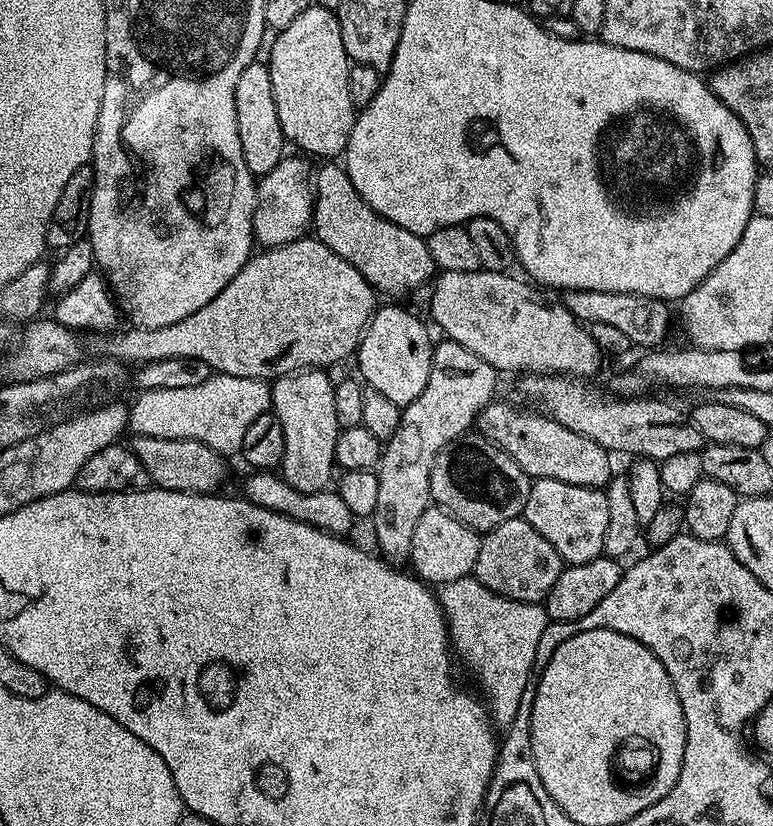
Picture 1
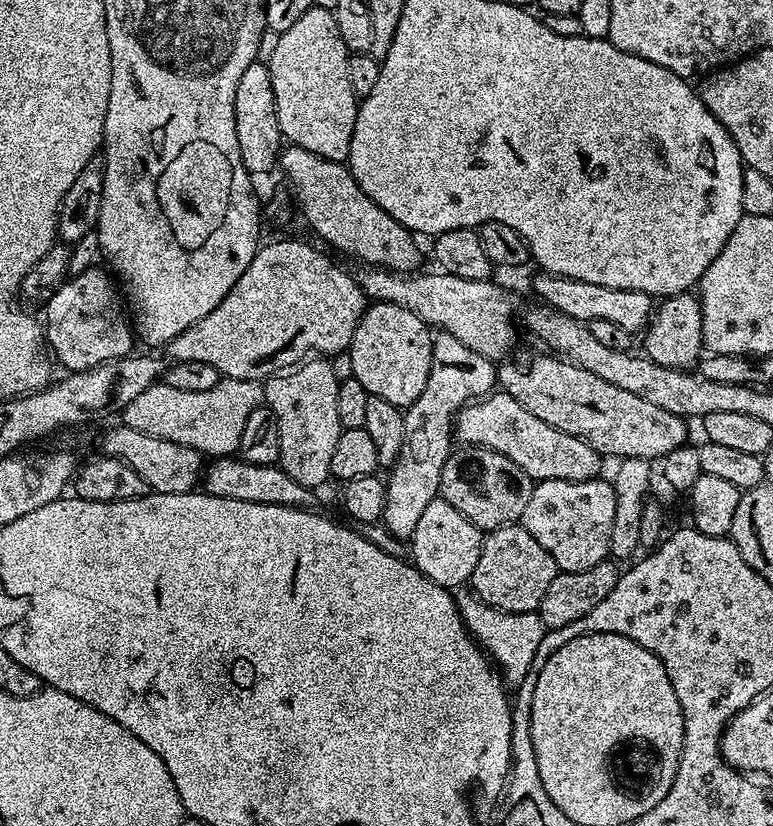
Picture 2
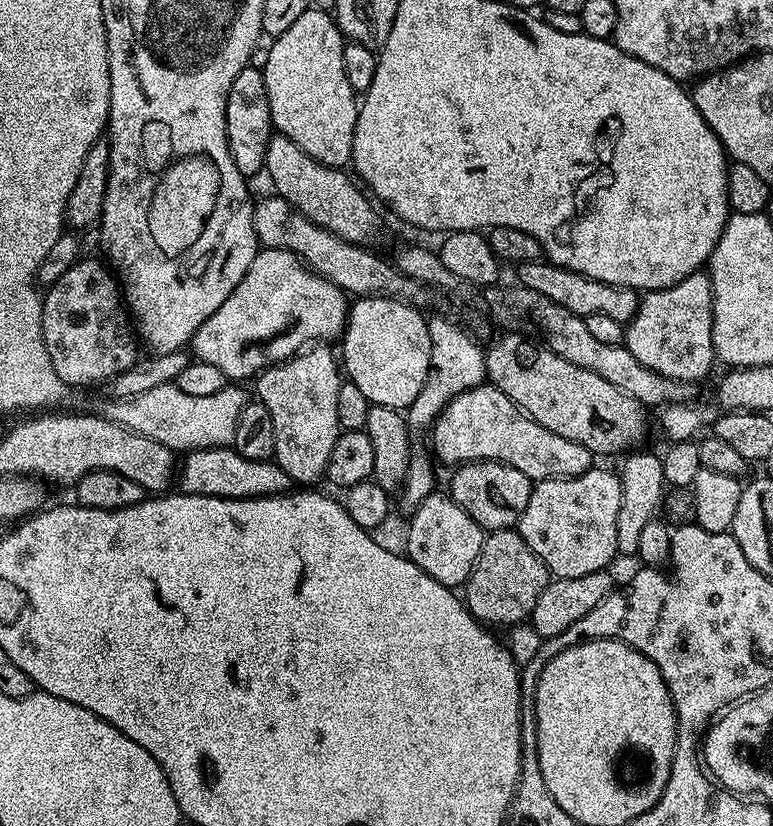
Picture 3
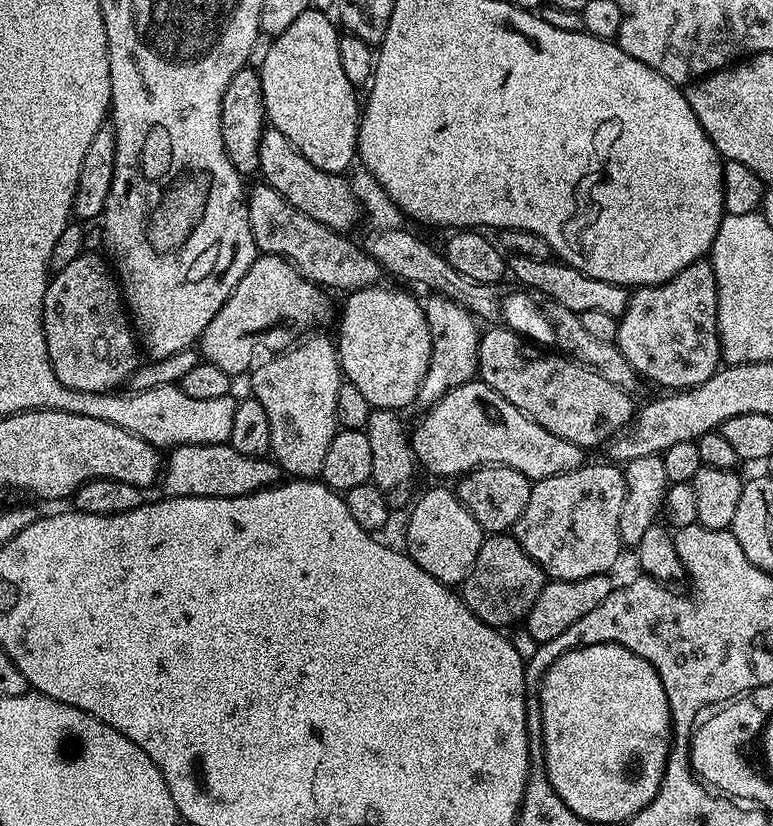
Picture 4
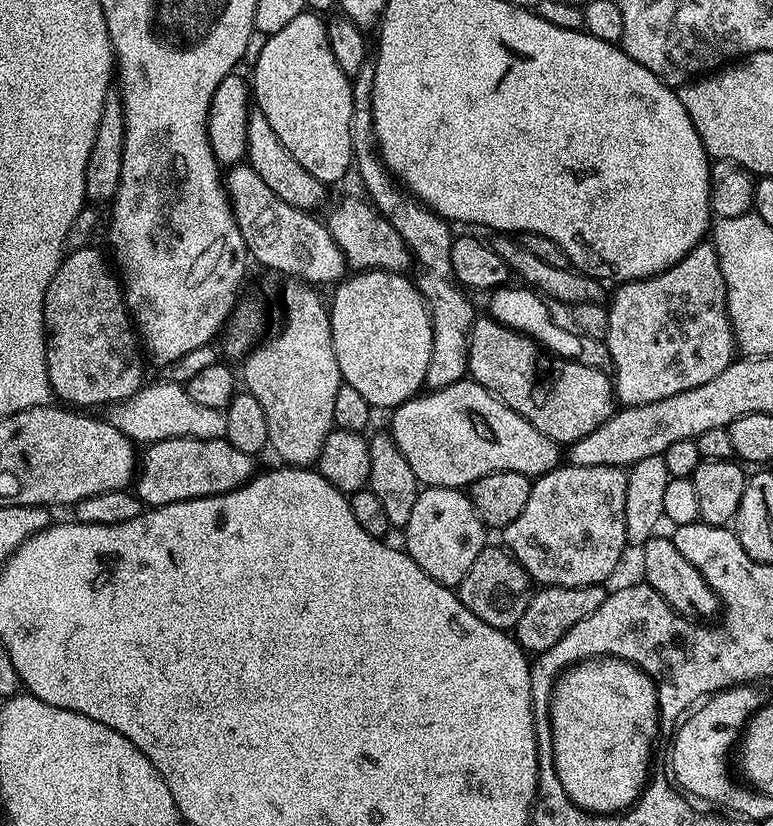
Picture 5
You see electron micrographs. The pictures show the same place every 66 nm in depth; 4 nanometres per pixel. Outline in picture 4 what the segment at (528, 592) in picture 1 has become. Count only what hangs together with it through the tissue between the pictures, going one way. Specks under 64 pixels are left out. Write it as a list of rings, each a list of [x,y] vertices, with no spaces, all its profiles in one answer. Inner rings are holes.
[[[492,534],[478,550],[478,558],[462,585],[462,599],[479,620],[504,630],[507,624],[516,624],[519,620],[521,623],[527,617],[534,602],[538,602],[538,594],[542,594],[545,583],[544,571],[526,550],[522,550],[515,535]]]

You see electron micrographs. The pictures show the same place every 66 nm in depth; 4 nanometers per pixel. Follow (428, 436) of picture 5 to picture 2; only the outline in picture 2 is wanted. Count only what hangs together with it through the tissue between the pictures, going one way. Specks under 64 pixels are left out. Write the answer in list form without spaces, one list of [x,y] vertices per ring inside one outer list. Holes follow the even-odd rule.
[[[493,391],[460,413],[454,426],[465,445],[489,448],[514,462],[533,482],[542,480],[595,480],[601,475],[602,457],[581,436],[571,436],[546,422],[534,418],[510,394]]]

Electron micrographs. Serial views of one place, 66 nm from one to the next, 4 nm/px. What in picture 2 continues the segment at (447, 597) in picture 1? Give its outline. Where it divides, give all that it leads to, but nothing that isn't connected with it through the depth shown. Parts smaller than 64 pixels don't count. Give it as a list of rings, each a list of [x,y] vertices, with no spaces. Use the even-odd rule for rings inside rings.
[[[461,591],[460,597],[455,597],[455,605],[459,609],[463,627],[470,633],[471,639],[489,657],[496,659],[498,667],[504,671],[503,679],[520,686],[529,679],[532,672],[534,654],[538,651],[538,642],[542,642],[546,631],[539,611],[535,612],[506,612],[503,608],[493,608],[471,591]]]

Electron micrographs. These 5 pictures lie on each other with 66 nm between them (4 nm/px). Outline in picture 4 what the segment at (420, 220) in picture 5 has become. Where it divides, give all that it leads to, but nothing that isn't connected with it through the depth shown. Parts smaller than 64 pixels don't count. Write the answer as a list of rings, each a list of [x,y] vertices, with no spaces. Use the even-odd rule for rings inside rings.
[[[428,294],[430,296],[423,297],[422,307],[424,309],[424,317],[428,323],[430,330],[430,338],[432,339],[432,349],[430,350],[430,362],[426,370],[426,378],[422,378],[422,386],[418,386],[418,394],[416,395],[416,404],[421,409],[427,410],[433,404],[437,404],[446,394],[450,394],[450,390],[454,390],[463,384],[469,384],[470,381],[477,379],[478,376],[478,350],[480,349],[480,336],[476,332],[477,317],[469,313],[458,302],[452,301],[451,298],[439,294]]]

